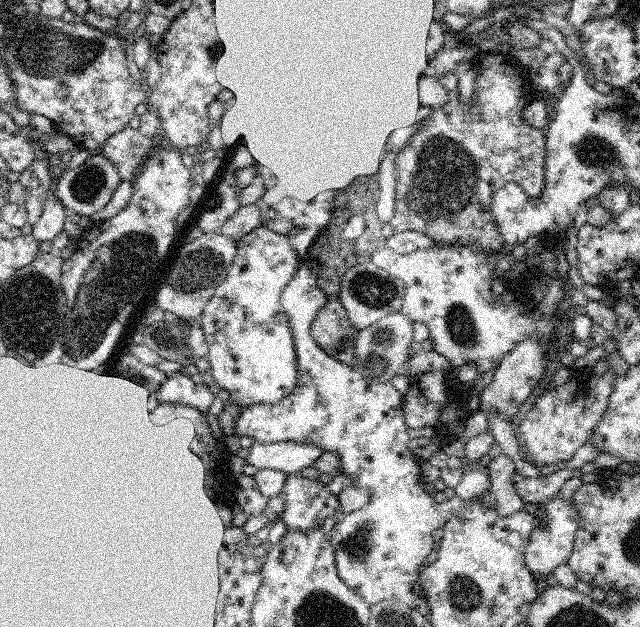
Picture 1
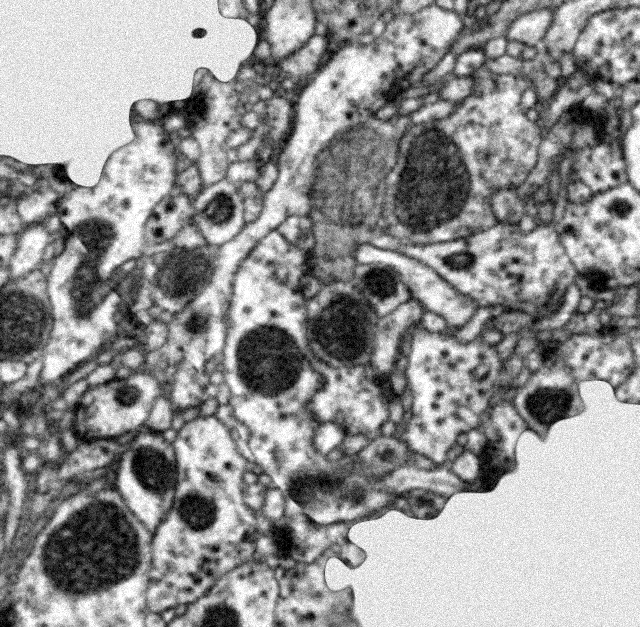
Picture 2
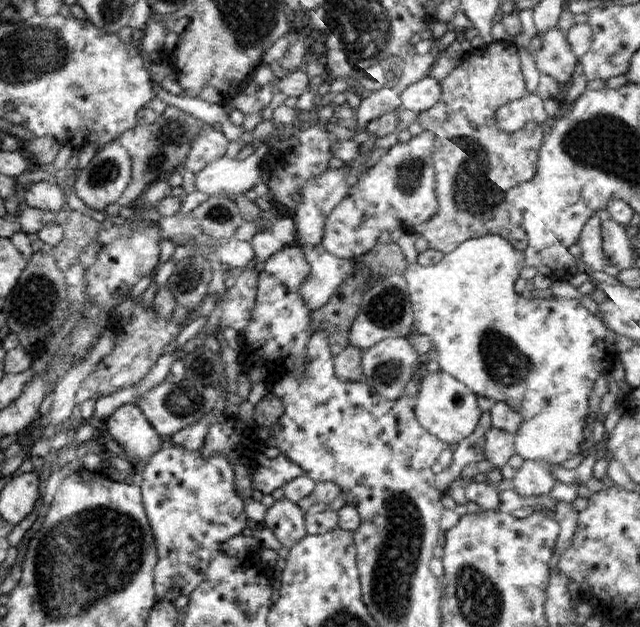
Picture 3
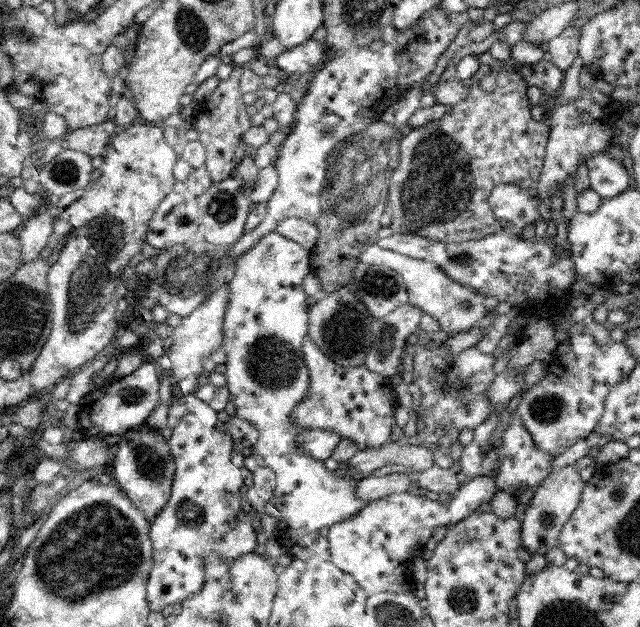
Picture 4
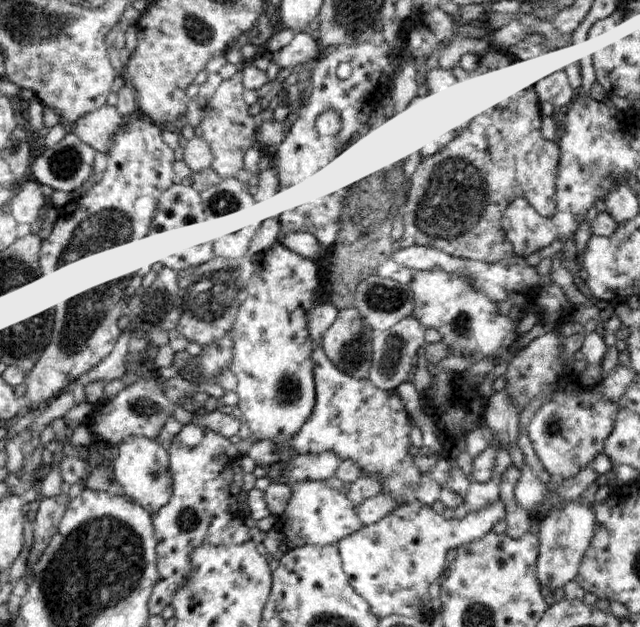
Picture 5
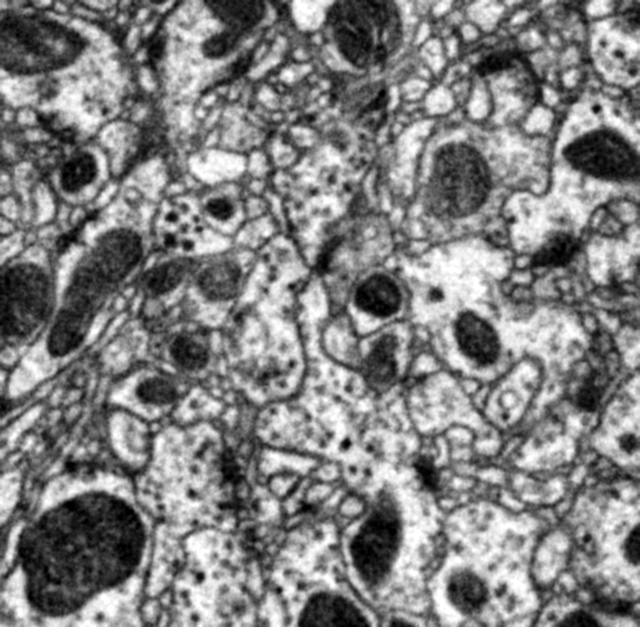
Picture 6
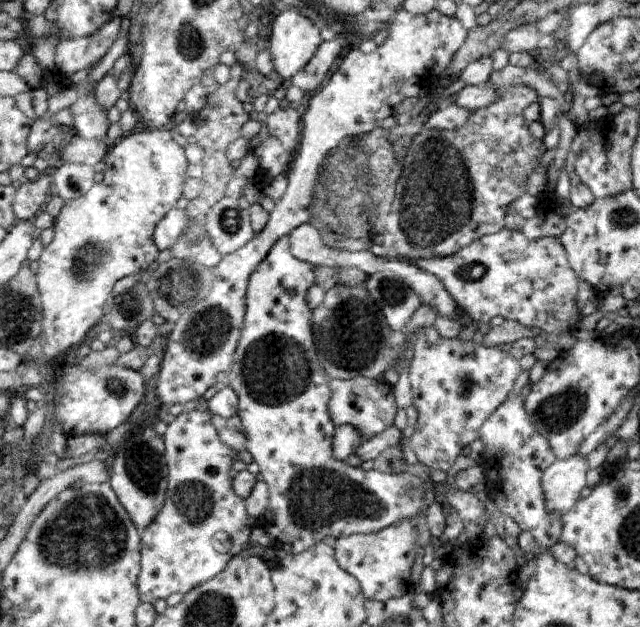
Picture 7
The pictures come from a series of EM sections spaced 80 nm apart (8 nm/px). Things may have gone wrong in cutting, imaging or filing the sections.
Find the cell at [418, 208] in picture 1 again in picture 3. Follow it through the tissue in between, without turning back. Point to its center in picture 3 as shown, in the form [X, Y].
[484, 182]

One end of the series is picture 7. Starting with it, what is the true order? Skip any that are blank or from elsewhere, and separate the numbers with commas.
7, 2, 4, 5, 1, 6, 3

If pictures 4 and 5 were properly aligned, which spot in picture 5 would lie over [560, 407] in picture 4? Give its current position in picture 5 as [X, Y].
[569, 422]

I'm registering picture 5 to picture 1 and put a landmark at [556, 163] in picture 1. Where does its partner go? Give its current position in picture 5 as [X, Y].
[567, 177]

